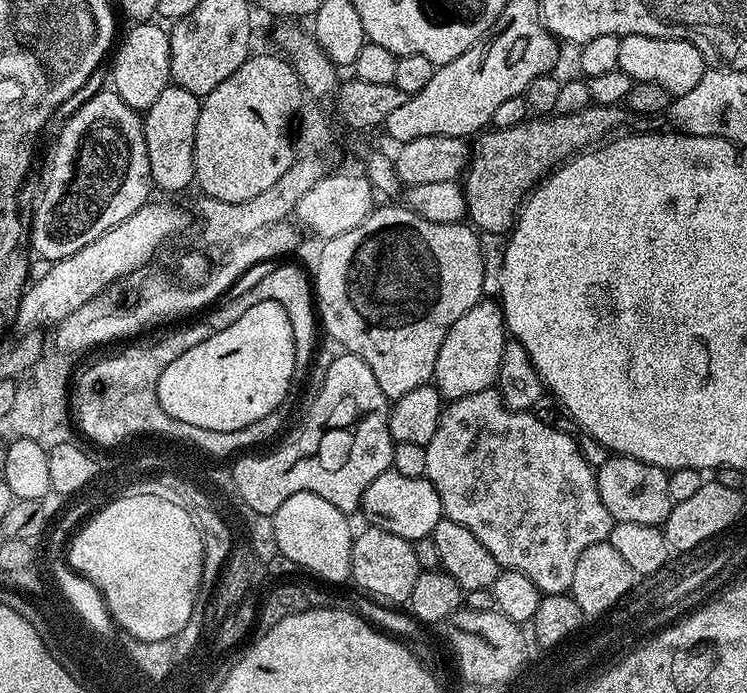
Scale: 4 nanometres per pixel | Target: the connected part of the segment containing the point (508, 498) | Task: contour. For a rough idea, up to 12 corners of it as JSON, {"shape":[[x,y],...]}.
{"shape":[[495,387],[424,449],[444,516],[567,593],[608,539],[577,437]]}

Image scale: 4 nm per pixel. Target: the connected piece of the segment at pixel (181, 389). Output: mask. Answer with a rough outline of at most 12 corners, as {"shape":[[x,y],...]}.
{"shape":[[263,300],[161,368],[170,418],[240,431],[298,371],[294,330]]}

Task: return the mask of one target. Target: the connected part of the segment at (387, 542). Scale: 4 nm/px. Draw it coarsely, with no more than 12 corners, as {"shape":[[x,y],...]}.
{"shape":[[368,526],[351,583],[403,605],[422,570],[413,541]]}

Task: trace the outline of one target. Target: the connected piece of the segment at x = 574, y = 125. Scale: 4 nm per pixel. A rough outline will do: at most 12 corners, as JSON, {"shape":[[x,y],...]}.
{"shape":[[591,103],[485,130],[462,177],[467,219],[511,232],[529,192],[663,115]]}

